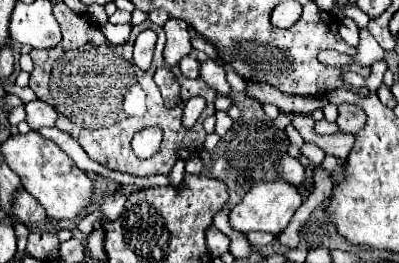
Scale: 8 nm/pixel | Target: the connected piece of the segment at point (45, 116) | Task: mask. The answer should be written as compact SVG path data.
M30 101L24 107L26 107L26 123L30 125L32 131L38 131L42 127L52 127L56 123L58 113L51 105L46 105L42 101Z

